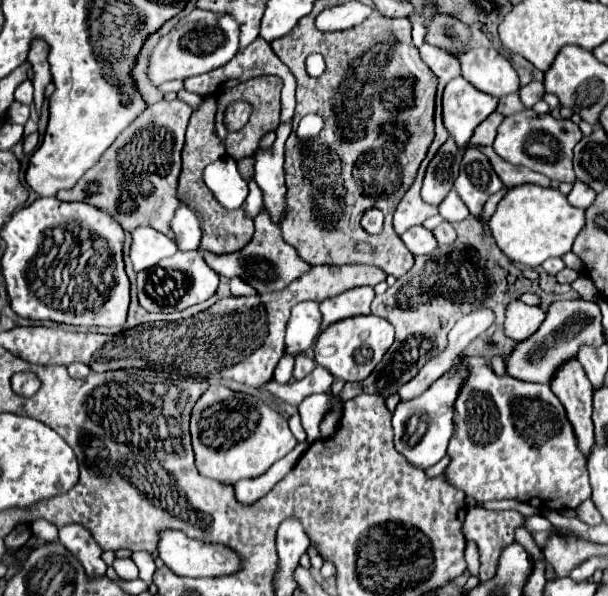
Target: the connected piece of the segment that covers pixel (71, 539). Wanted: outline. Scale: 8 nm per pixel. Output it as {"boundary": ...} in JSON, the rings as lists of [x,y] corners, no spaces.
{"boundary":[[[70,524],[70,526],[60,528],[58,540],[68,550],[76,552],[76,556],[80,556],[80,560],[90,576],[106,574],[106,564],[102,560],[102,548],[96,544],[92,534],[88,530],[84,530],[84,526]]]}

